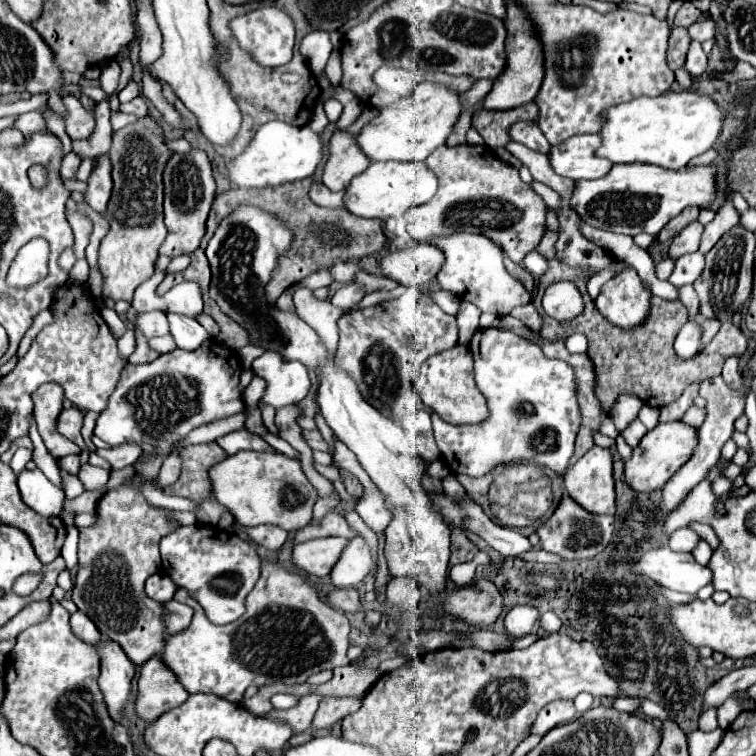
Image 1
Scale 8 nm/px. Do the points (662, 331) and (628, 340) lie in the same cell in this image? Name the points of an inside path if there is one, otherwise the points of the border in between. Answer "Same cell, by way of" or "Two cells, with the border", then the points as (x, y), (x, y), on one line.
Same cell, by way of (657, 327)

